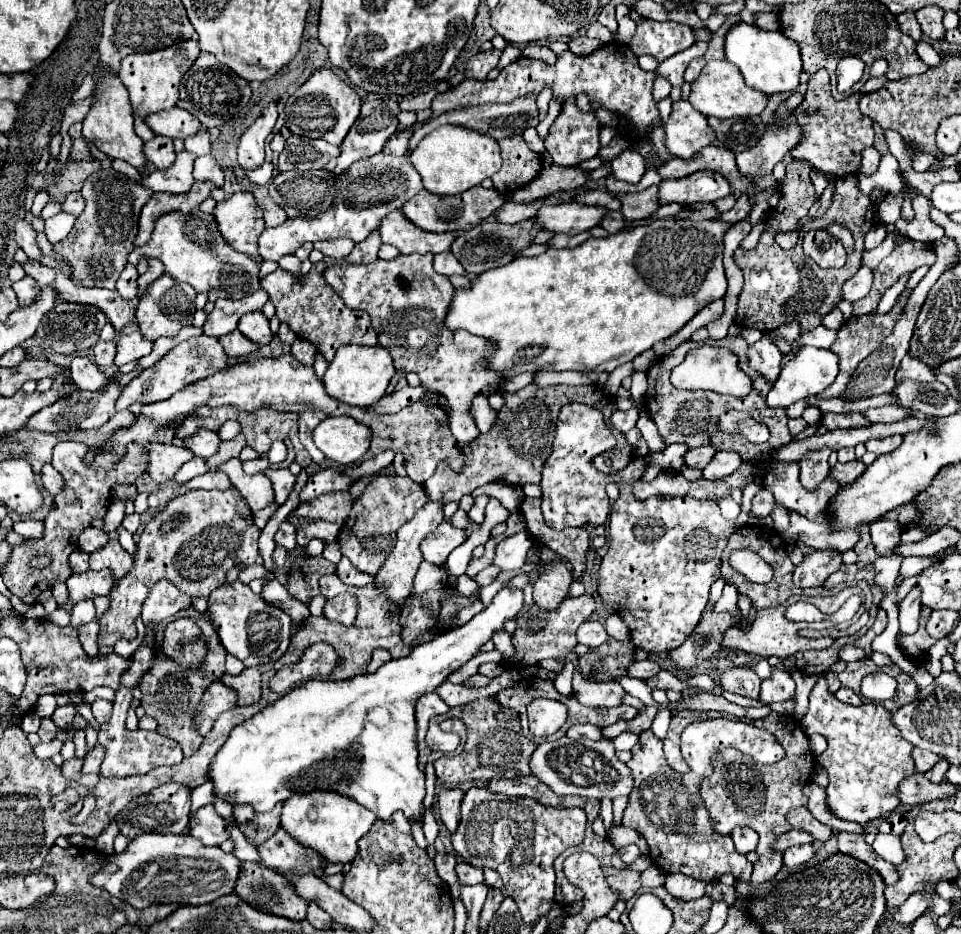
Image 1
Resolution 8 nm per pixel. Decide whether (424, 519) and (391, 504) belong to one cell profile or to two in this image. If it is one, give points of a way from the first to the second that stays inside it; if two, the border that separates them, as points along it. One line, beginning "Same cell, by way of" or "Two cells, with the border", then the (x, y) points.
Two cells, with the border (374, 576), (382, 568), (389, 552), (392, 552), (397, 541), (398, 529), (408, 521), (411, 521), (416, 511), (429, 500)

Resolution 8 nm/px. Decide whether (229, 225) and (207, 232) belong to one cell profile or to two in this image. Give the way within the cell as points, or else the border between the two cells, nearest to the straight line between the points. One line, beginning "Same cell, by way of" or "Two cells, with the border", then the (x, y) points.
Two cells, with the border (212, 214), (220, 233), (224, 236), (224, 241), (236, 251), (246, 254), (250, 259), (253, 259), (253, 262), (260, 264)

